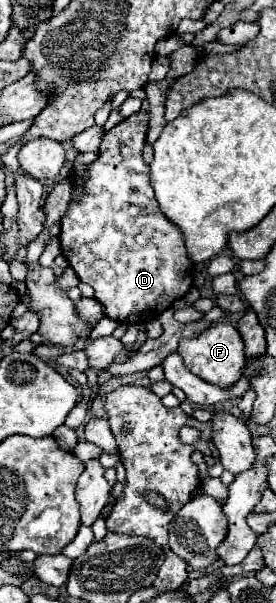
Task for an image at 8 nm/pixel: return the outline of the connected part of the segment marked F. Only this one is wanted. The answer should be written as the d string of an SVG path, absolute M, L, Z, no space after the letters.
M215 322L209 328L205 328L203 332L199 332L197 336L189 338L189 340L181 340L179 342L179 350L183 356L185 366L199 378L203 378L209 384L227 388L231 384L235 384L241 376L241 368L243 368L243 340L241 334L237 332L237 328L229 322Z

